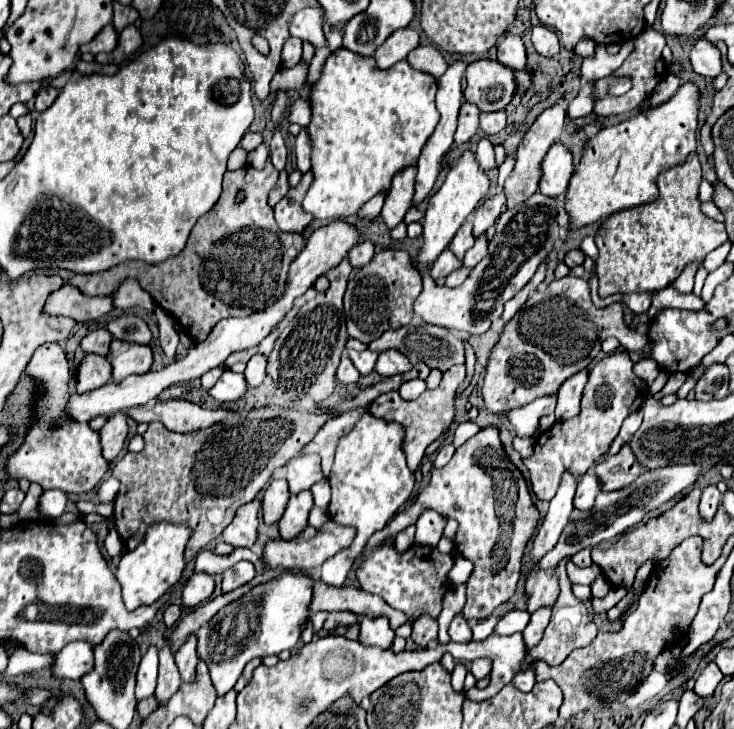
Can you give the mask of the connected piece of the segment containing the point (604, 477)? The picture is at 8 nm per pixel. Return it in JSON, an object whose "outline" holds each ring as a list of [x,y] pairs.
{"outline":[[[623,445],[617,455],[609,455],[601,463],[595,465],[595,475],[603,491],[615,491],[633,483],[645,469],[635,463],[629,445]]]}

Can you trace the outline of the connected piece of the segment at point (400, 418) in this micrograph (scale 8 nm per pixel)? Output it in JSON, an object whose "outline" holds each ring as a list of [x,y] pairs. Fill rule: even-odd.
{"outline":[[[453,367],[453,371],[447,371],[439,383],[437,389],[431,389],[431,391],[423,391],[423,395],[419,395],[419,399],[415,401],[403,401],[399,399],[399,393],[397,391],[391,391],[391,393],[385,393],[385,395],[379,395],[371,405],[369,405],[369,413],[373,417],[379,417],[379,419],[387,419],[387,421],[395,421],[399,423],[403,429],[405,429],[405,439],[403,439],[403,451],[407,455],[407,465],[411,471],[415,471],[425,455],[425,449],[439,439],[441,431],[445,427],[451,425],[453,421],[453,397],[455,397],[455,391],[459,387],[459,383],[465,379],[465,367]]]}

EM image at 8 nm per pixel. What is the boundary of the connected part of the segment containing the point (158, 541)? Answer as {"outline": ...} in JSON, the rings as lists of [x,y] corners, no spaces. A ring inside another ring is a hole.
{"outline":[[[155,523],[147,529],[143,541],[137,545],[137,549],[127,551],[121,557],[121,563],[117,567],[117,581],[121,583],[121,595],[123,603],[129,611],[135,611],[141,605],[153,605],[159,601],[179,579],[185,569],[183,551],[187,547],[187,541],[191,539],[193,531],[185,523]]]}

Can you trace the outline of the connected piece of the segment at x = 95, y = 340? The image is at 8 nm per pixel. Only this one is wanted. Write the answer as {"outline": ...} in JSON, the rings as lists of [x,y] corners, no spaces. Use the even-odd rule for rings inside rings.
{"outline":[[[95,329],[89,331],[83,341],[81,341],[81,349],[85,353],[95,353],[95,355],[107,355],[109,351],[109,343],[111,343],[111,333],[107,329]]]}

